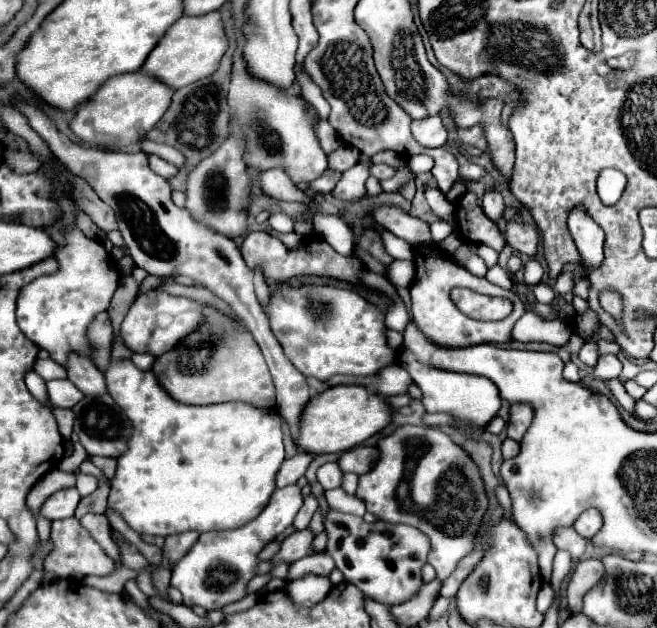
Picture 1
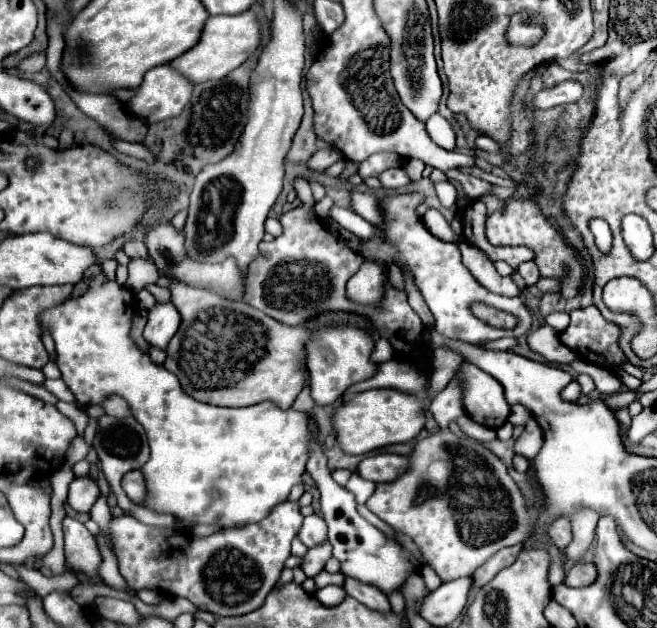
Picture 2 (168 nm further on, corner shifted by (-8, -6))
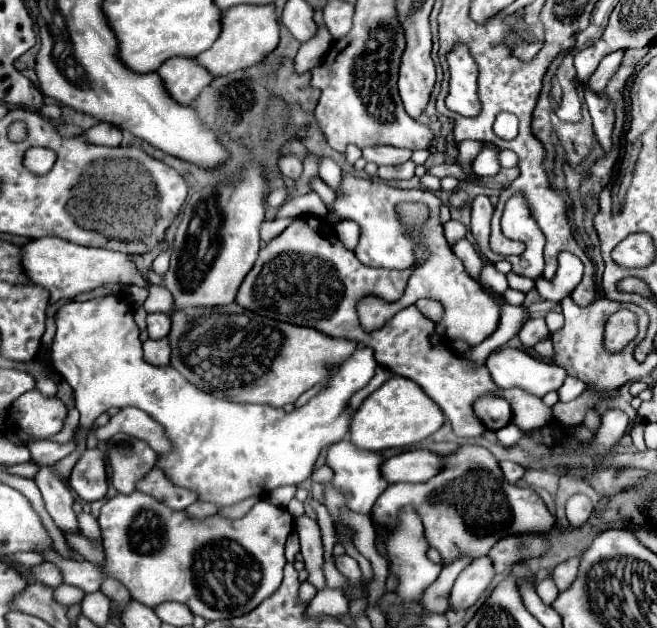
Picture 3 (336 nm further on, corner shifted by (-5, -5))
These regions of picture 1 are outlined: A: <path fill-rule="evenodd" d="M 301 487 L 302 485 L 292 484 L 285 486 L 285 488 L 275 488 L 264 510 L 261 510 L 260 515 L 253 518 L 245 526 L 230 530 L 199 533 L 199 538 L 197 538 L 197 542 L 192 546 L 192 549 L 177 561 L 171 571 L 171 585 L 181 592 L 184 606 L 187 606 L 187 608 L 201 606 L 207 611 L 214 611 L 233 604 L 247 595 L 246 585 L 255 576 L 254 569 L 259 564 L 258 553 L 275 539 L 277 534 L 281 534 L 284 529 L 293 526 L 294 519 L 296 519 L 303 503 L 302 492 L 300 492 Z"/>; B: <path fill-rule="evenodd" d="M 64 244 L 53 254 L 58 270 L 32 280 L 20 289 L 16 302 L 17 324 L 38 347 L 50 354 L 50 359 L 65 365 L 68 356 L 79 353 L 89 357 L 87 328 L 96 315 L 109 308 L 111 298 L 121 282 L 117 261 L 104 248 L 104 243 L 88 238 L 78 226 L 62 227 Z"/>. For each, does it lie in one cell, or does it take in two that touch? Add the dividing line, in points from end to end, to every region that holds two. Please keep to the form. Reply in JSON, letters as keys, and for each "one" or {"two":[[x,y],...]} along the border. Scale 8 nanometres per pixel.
{"A":"one","B":"one"}

